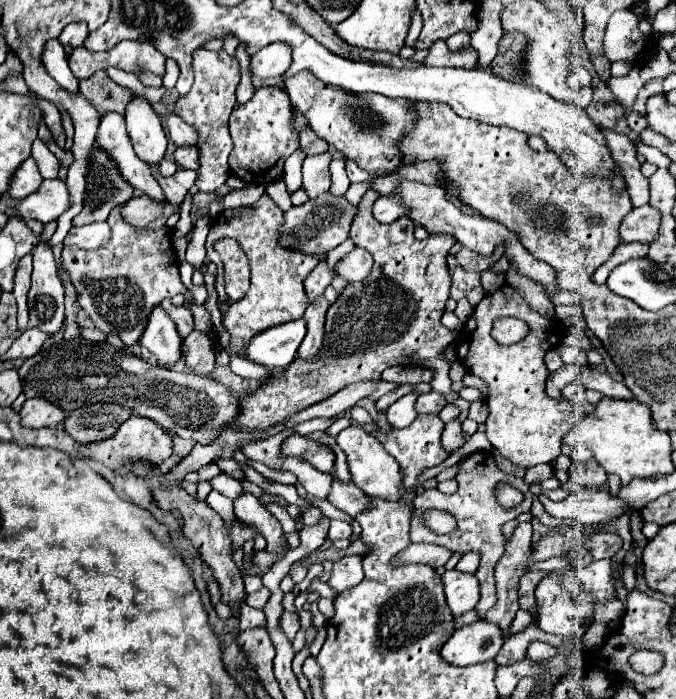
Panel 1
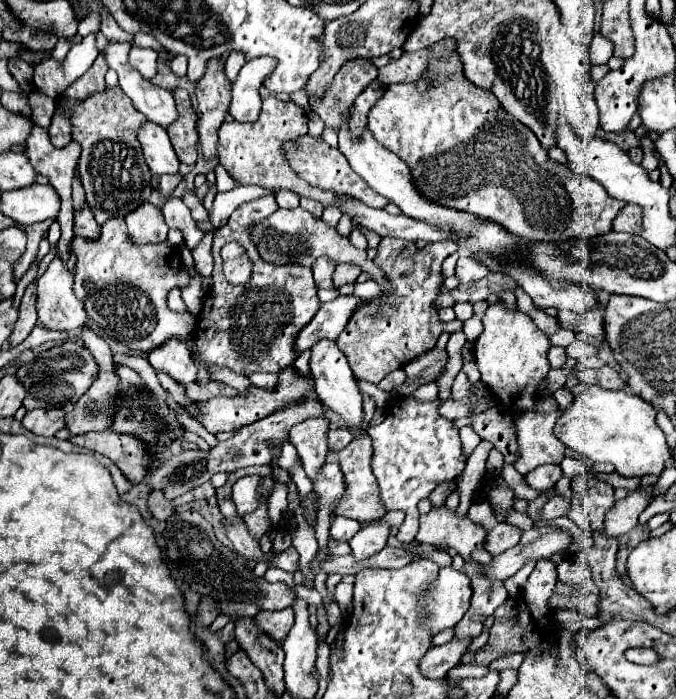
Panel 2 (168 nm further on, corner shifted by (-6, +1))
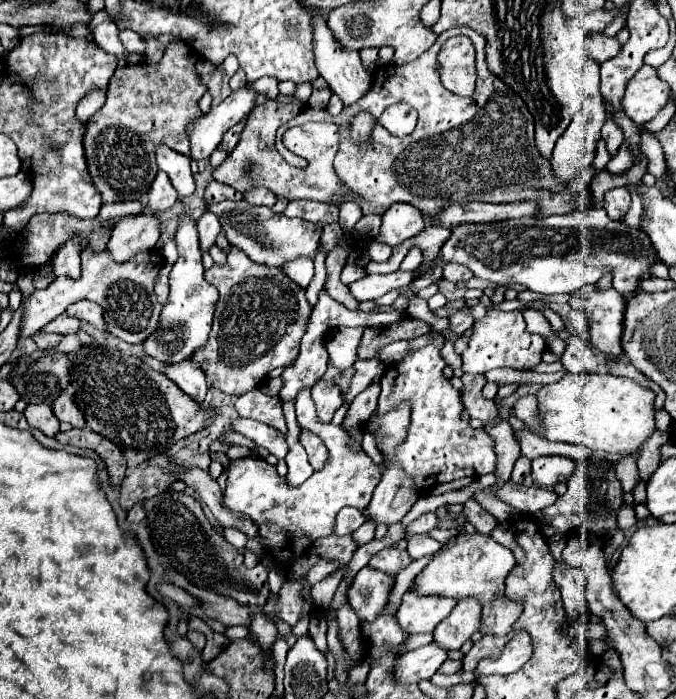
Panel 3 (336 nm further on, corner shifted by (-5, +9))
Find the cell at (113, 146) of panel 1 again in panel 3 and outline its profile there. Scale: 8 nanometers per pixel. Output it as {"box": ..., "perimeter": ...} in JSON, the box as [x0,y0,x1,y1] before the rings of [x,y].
{"box":[144,213,218,363],"perimeter":[[[188,213],[178,215],[178,231],[176,231],[176,245],[178,245],[178,261],[172,265],[170,271],[170,295],[168,303],[162,311],[162,321],[156,333],[152,333],[144,341],[146,355],[154,357],[160,363],[176,363],[182,359],[190,359],[192,353],[206,345],[214,305],[218,301],[218,291],[204,279],[202,267],[202,249],[198,247],[198,229],[194,219]]]}

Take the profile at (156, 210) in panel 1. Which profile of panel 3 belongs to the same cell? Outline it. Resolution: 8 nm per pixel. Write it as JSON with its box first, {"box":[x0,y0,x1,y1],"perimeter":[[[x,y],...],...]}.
{"box":[108,213,160,261],"perimeter":[[[138,213],[122,217],[108,241],[108,249],[114,261],[130,261],[138,251],[152,249],[160,239],[160,217],[152,213]]]}

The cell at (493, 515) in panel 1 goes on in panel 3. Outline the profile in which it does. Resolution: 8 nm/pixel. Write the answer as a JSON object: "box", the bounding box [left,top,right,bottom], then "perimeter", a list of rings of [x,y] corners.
{"box":[434,599,478,649],"perimeter":[[[460,599],[454,611],[434,629],[434,641],[444,649],[460,649],[478,631],[478,599]]]}

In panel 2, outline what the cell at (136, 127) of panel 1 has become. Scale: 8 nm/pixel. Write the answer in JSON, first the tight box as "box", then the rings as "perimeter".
{"box":[139,121,179,175],"perimeter":[[[147,121],[139,131],[139,143],[145,153],[145,161],[153,175],[177,175],[179,173],[179,159],[171,147],[169,135],[161,125]]]}

